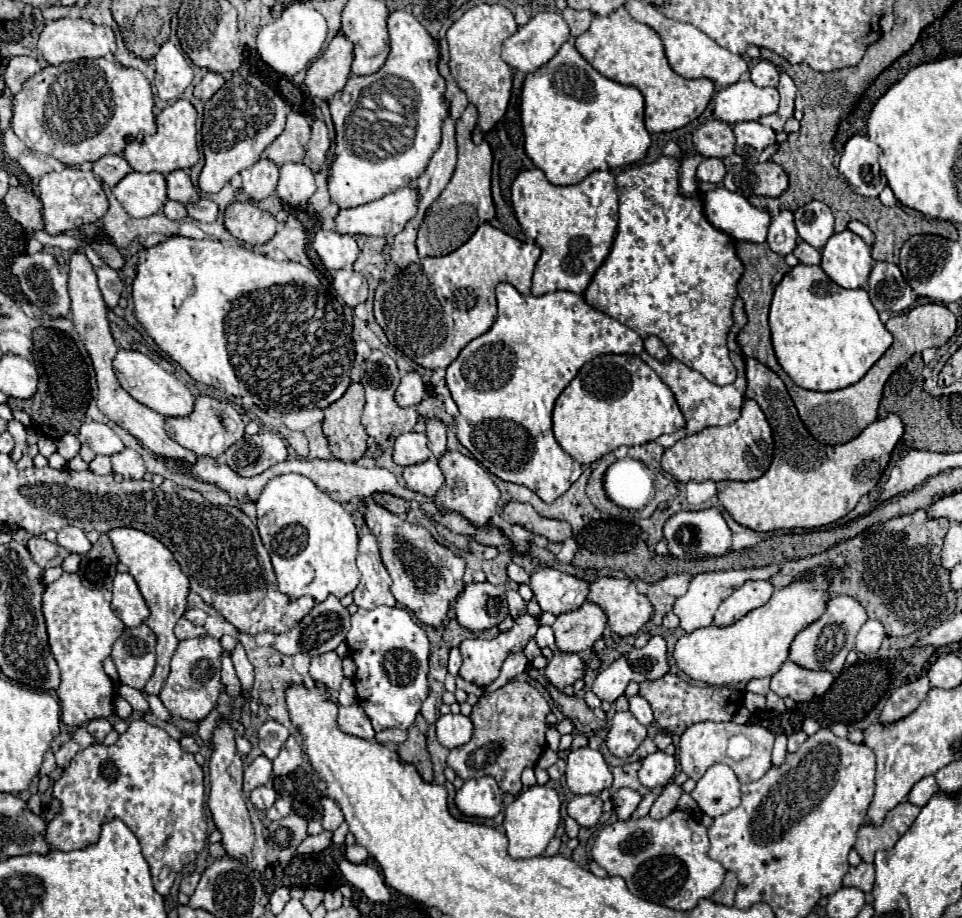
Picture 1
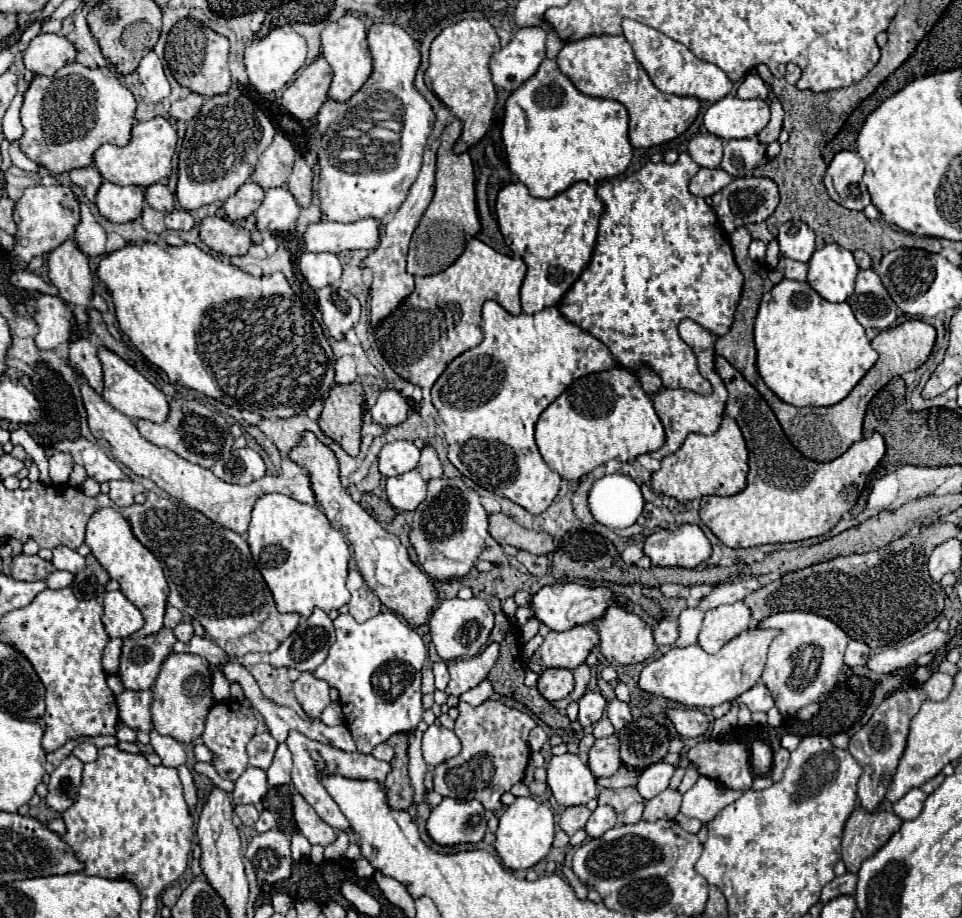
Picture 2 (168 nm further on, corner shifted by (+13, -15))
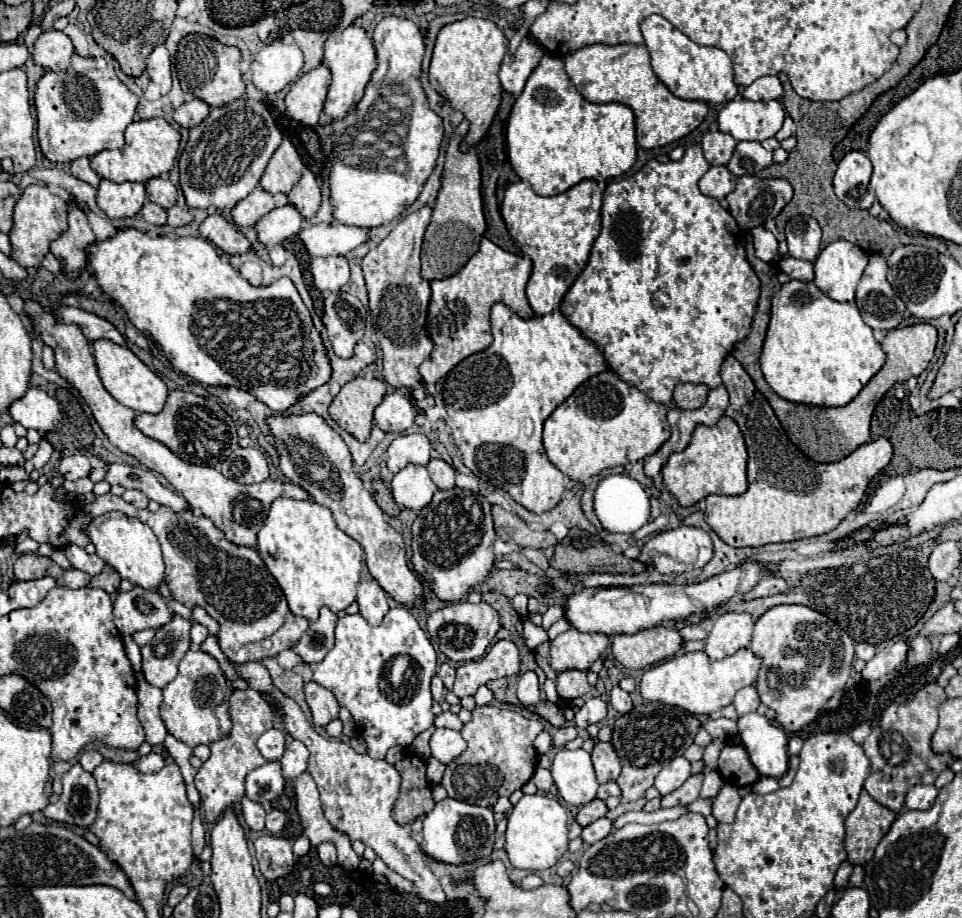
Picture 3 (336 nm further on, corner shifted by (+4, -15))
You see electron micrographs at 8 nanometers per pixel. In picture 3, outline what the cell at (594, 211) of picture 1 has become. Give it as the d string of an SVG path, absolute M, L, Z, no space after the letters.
M590 179L580 181L578 185L570 187L568 191L564 191L560 195L554 195L554 197L536 195L532 191L530 183L526 183L526 181L512 183L506 189L500 213L504 217L504 223L506 223L512 239L520 245L522 253L532 259L534 269L532 269L530 281L526 285L526 297L528 297L528 303L536 315L544 315L544 313L558 309L562 303L562 297L566 295L570 285L576 281L576 277L586 267L588 257L590 257L590 249L600 233L600 207L602 207L602 191L600 191L598 183L590 181Z

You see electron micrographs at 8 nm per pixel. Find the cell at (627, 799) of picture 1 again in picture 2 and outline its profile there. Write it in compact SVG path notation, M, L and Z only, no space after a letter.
M599 805L591 813L591 817L589 817L587 825L585 825L585 831L591 837L601 837L605 831L609 831L615 825L617 825L617 811L613 807L609 807L609 805Z

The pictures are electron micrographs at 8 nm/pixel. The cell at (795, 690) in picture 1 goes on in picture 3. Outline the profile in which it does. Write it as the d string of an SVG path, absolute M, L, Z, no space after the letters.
M744 687L734 697L734 707L736 707L738 715L752 713L752 711L756 711L758 705L760 705L760 699L758 699L758 693L754 687Z

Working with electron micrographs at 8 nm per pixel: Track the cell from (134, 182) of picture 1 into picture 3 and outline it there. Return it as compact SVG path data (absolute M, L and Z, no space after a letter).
M100 181L96 203L110 219L122 219L136 215L146 201L146 189L142 183L114 183Z

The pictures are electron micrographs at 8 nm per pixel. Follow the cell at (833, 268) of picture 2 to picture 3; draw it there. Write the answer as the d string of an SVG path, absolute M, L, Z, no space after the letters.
M838 239L826 245L814 263L814 283L834 301L854 301L856 285L868 263L868 255L850 241Z

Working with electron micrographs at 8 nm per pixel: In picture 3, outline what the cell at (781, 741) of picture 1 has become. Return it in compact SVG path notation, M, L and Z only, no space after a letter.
M760 777L754 785L752 785L752 791L754 793L772 793L778 789L778 781L774 777Z

